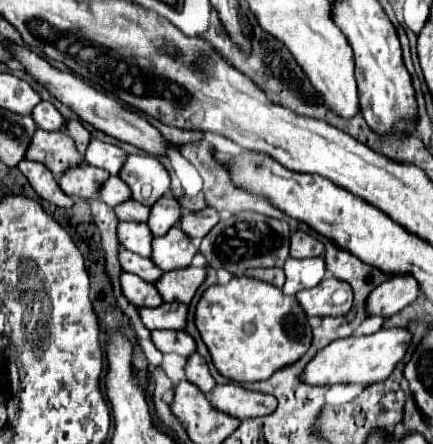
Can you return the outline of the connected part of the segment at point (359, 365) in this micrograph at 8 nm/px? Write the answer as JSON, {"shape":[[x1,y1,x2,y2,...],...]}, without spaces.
{"shape":[[380,329,364,337,336,339,314,355,314,359,300,373,300,381,306,385,338,385,338,383,374,385,374,383,380,383,392,373,396,363,404,357,408,343,410,343,410,333,406,329]]}

